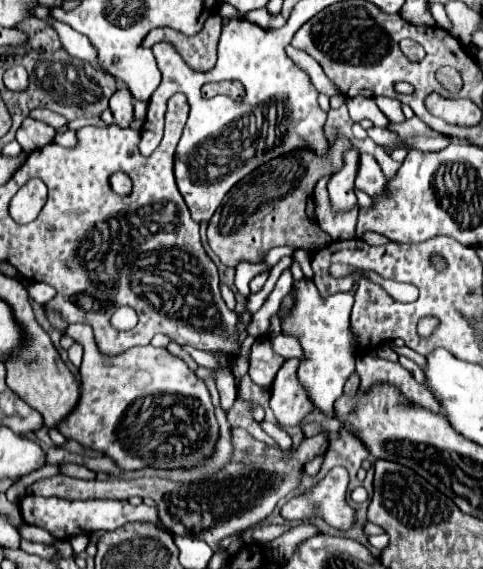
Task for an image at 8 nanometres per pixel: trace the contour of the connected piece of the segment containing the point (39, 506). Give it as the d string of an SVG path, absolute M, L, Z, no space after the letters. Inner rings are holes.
M27 494L19 502L23 520L27 524L35 524L51 532L55 538L63 540L67 534L91 534L99 530L117 530L127 522L149 522L159 526L157 508L151 508L147 504L131 506L127 500L67 500L67 498L45 498L45 496L31 496Z

